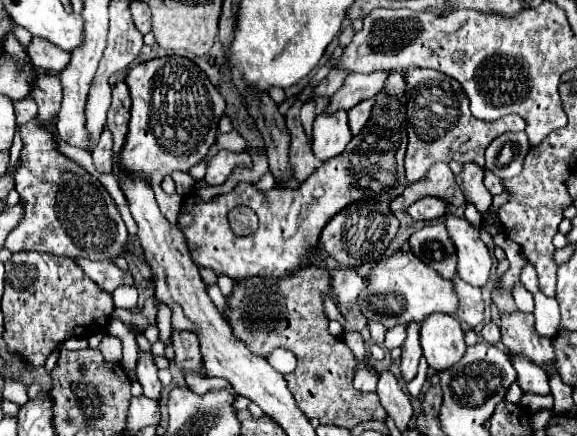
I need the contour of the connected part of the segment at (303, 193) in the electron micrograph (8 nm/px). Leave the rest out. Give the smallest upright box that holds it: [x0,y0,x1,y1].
[178,72,408,280]

